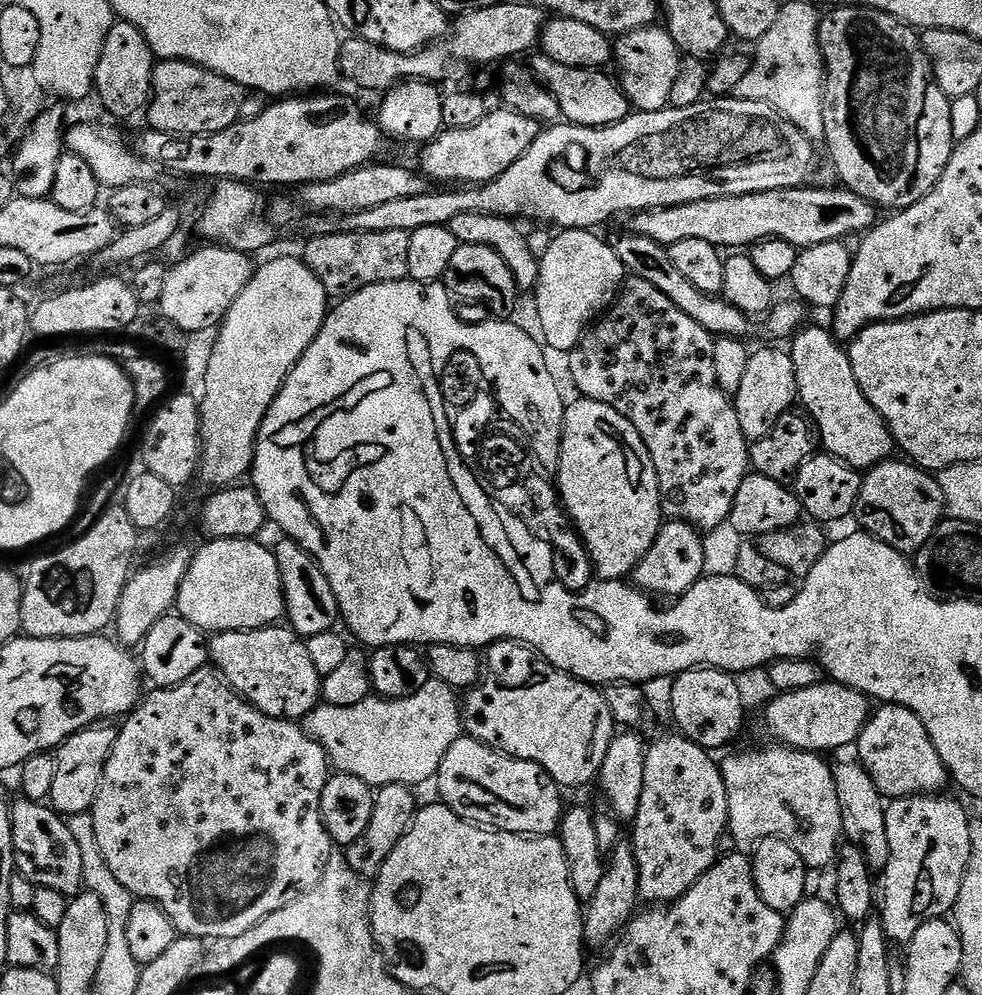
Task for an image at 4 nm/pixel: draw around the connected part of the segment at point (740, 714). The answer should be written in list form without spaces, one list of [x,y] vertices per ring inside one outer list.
[[[701,666],[681,672],[671,681],[672,716],[681,733],[709,750],[724,748],[740,736],[744,728],[744,696],[735,675],[720,668]]]

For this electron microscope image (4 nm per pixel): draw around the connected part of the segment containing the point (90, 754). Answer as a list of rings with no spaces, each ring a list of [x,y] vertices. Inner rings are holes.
[[[112,726],[83,728],[81,732],[74,734],[65,744],[55,749],[58,771],[54,777],[50,804],[61,816],[65,818],[82,816],[91,809],[98,794],[98,786],[102,782],[106,758],[116,741],[116,734],[117,729]]]

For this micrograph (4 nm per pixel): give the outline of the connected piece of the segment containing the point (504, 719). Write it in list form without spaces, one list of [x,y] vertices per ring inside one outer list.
[[[499,640],[491,645],[486,652],[486,664],[492,669],[489,672],[487,669],[480,683],[462,700],[464,732],[491,748],[505,752],[507,756],[542,766],[542,770],[546,770],[561,789],[580,788],[591,780],[593,783],[599,777],[602,762],[606,762],[606,750],[610,750],[612,737],[618,732],[617,722],[612,717],[610,706],[606,706],[603,691],[585,680],[576,680],[567,672],[560,672],[539,652],[516,640]]]

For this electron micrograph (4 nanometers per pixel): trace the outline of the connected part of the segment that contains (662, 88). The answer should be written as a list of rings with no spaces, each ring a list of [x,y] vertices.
[[[663,26],[625,32],[614,44],[614,64],[621,72],[618,79],[629,101],[642,112],[657,112],[671,105],[670,90],[674,90],[674,78],[678,78],[681,59],[680,47]]]

